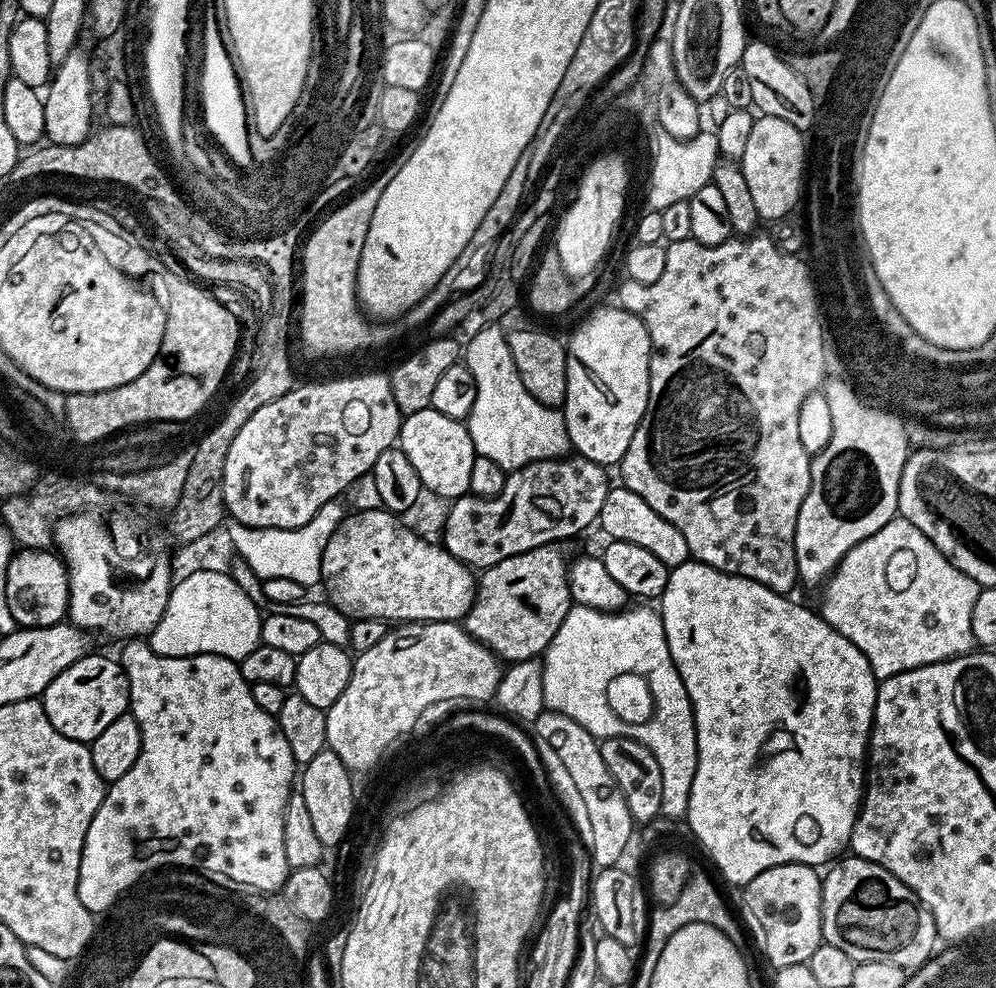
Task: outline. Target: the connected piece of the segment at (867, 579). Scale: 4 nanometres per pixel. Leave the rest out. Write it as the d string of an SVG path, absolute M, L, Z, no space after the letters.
M897 518L886 522L882 530L858 542L858 546L842 557L823 585L824 601L818 608L827 624L850 638L850 642L866 654L872 673L877 681L882 681L918 666L949 660L951 656L965 656L973 651L976 639L970 630L970 614L980 590L974 578L955 568L918 526Z

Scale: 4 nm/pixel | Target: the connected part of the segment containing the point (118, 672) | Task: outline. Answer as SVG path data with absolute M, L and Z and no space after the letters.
M86 654L78 662L74 662L50 686L46 686L42 703L54 730L58 734L66 734L66 738L74 738L91 742L114 722L114 718L125 715L129 711L128 676L119 659L108 656L92 656Z

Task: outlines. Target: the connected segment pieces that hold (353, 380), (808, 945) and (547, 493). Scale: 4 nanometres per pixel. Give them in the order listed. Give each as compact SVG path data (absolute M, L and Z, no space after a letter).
M364 372L361 376L344 376L341 380L320 380L317 384L300 384L292 387L276 401L268 402L261 409L254 411L234 436L233 444L226 454L222 485L222 499L227 515L235 523L245 524L251 528L300 528L304 524L309 524L320 513L321 508L325 508L339 497L336 496L339 492L346 491L359 476L367 477L371 473L374 462L378 462L378 454L397 443L401 419L402 413L398 410L398 402L394 402L394 390L385 373Z
M783 864L762 870L758 878L743 885L744 897L740 900L739 912L743 927L760 947L761 954L772 963L773 969L807 964L822 943L821 883L821 873L813 865Z
M575 454L565 455L558 460L539 460L509 471L504 477L504 488L497 496L485 498L469 494L457 496L451 501L442 547L469 568L483 570L514 554L541 548L544 544L555 545L560 542L556 540L568 540L599 521L602 502L606 502L610 487L610 481L604 472L607 472L605 465L595 464L585 456Z

